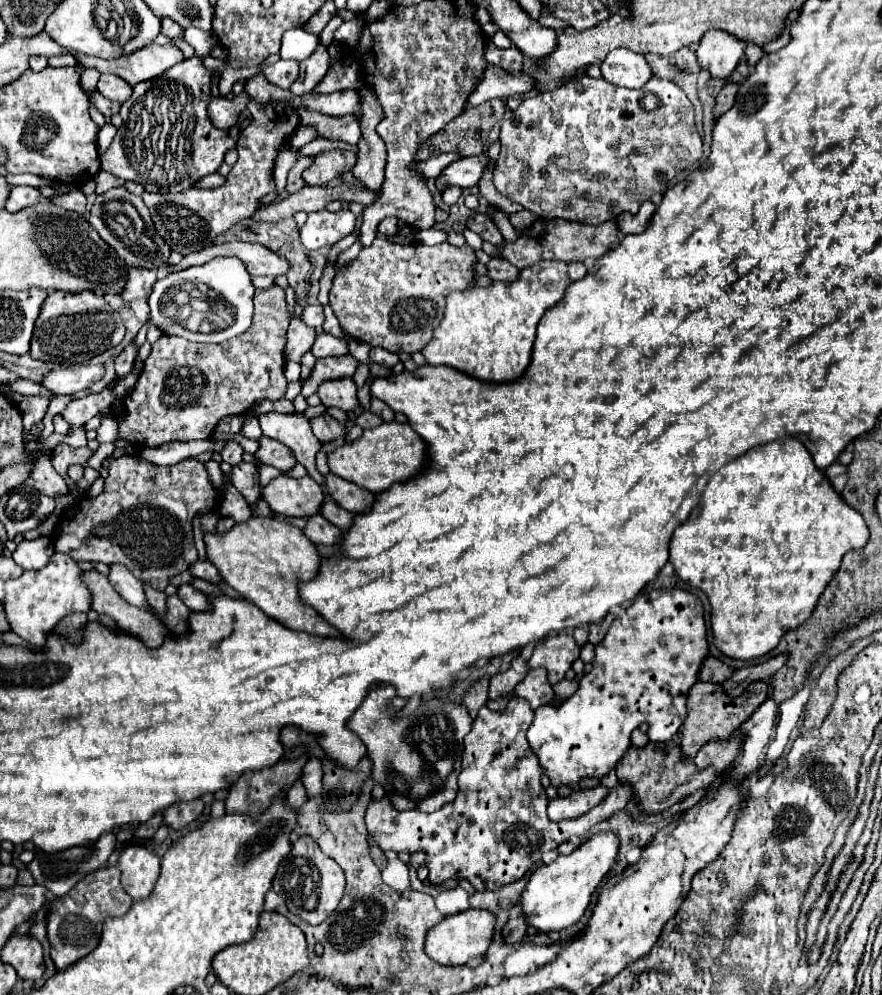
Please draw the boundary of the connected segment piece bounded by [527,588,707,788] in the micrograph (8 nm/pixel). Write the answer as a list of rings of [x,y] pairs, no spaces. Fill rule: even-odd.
[[[681,588],[651,590],[637,596],[625,612],[629,626],[623,626],[619,620],[611,624],[607,636],[595,646],[593,668],[583,674],[577,692],[559,706],[537,708],[527,730],[529,746],[555,788],[575,786],[579,778],[605,776],[627,754],[631,748],[631,732],[641,724],[649,726],[647,736],[651,742],[667,742],[675,738],[687,716],[687,692],[697,682],[697,672],[707,656],[707,628],[701,600]]]

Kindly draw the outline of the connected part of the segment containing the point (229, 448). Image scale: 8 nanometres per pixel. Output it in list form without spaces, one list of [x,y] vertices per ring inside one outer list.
[[[227,442],[225,448],[221,450],[221,458],[223,458],[227,464],[231,464],[231,466],[239,464],[239,462],[241,462],[241,456],[243,456],[243,448],[241,448],[237,442]]]

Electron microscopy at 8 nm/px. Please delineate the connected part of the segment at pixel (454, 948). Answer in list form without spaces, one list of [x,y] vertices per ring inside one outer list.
[[[469,908],[459,914],[445,916],[435,928],[427,932],[427,942],[425,950],[431,960],[437,960],[439,964],[467,964],[473,958],[483,958],[491,938],[493,938],[493,926],[495,926],[495,916],[487,910],[475,910]]]

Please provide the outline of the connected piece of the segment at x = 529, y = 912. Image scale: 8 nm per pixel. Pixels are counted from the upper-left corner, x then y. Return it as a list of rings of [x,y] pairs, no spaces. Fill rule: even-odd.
[[[611,832],[595,834],[579,848],[575,848],[569,856],[557,856],[551,864],[539,866],[531,874],[519,898],[519,908],[525,916],[527,926],[539,934],[557,932],[557,930],[565,930],[567,926],[573,926],[583,916],[603,876],[617,862],[617,846],[619,846],[619,838],[615,834]]]

